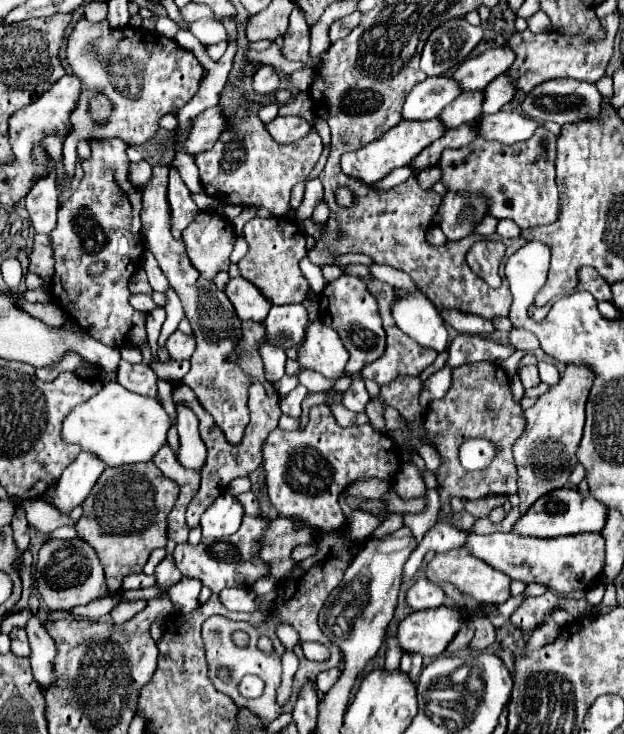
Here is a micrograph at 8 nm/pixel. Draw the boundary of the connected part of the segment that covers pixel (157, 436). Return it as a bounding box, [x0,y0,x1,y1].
[62,382,170,466]

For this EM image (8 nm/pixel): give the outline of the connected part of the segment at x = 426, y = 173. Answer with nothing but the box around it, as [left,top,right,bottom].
[416,166,440,190]

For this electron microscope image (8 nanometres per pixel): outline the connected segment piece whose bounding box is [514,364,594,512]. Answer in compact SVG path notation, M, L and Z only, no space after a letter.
M566 366L564 376L556 386L542 394L532 408L524 412L526 432L514 442L514 460L518 466L518 496L520 512L526 512L540 496L554 488L570 486L570 472L578 464L576 452L584 428L584 404L594 380L588 366Z

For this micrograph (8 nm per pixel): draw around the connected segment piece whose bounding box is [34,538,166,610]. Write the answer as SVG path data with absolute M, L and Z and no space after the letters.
M76 538L72 542L68 542L68 540L50 540L50 542L46 542L40 548L38 562L36 562L34 568L36 568L36 578L38 578L36 588L42 596L42 600L46 602L46 606L52 608L52 610L70 610L76 604L88 604L92 600L102 600L106 596L116 596L116 594L120 594L120 600L138 600L138 598L152 600L156 596L166 594L158 586L150 586L150 588L142 588L142 590L110 592L106 588L104 570L102 570L102 564L100 564L98 556L90 548L90 544L86 544L80 538Z

